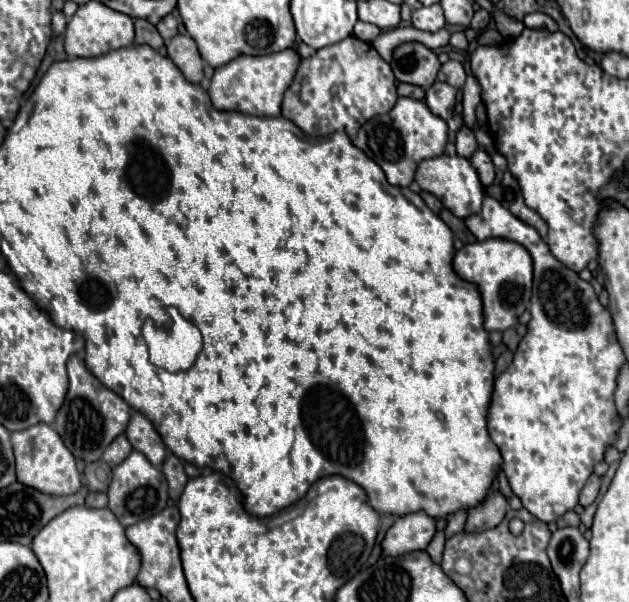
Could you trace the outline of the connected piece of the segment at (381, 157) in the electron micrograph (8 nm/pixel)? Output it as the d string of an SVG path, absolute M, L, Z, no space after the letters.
M398 98L396 106L388 114L368 120L354 140L354 144L386 172L388 182L394 186L410 186L414 182L416 166L426 158L436 158L444 154L446 142L448 124L440 116L432 114L422 100L414 98Z

